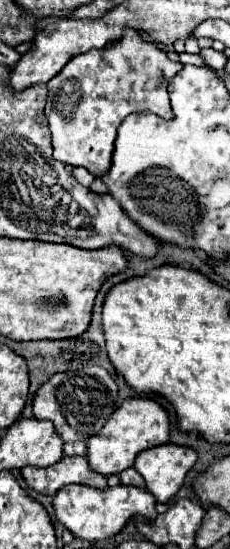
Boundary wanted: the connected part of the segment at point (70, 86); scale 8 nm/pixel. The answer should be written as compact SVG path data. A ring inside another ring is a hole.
M125 29L123 37L117 39L117 43L109 43L109 47L93 49L83 55L73 57L49 83L49 97L45 107L45 117L51 131L51 143L53 143L53 157L61 163L69 165L81 165L87 167L93 175L101 177L107 173L113 153L113 141L117 135L117 127L121 121L135 111L151 111L163 119L171 119L173 111L169 105L167 85L175 73L181 71L181 63L173 63L165 51L161 51L155 43L143 41L139 31Z

